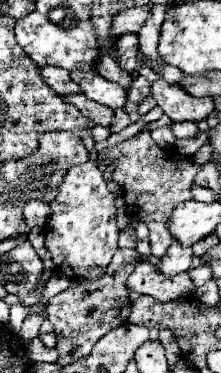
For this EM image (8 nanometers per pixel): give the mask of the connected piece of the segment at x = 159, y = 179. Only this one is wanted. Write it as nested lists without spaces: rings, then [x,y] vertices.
[[[142,132],[136,138],[120,142],[110,150],[100,152],[98,158],[110,160],[110,164],[114,166],[112,180],[122,186],[126,212],[132,220],[140,220],[148,226],[152,254],[164,256],[174,242],[174,236],[170,236],[170,230],[166,228],[166,220],[170,220],[170,212],[178,206],[178,202],[192,198],[194,176],[200,172],[202,164],[196,164],[190,156],[180,156],[176,148],[162,150],[150,138],[150,132]]]

